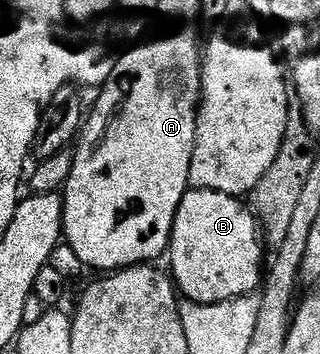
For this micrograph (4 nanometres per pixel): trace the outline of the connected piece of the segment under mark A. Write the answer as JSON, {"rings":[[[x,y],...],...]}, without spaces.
{"rings":[[[176,31],[173,35],[160,35],[157,39],[148,39],[145,43],[137,42],[129,46],[117,58],[116,68],[112,76],[99,88],[100,96],[96,99],[96,108],[83,120],[82,130],[78,135],[72,156],[74,169],[70,169],[70,177],[63,189],[64,197],[64,233],[63,238],[78,257],[82,257],[85,268],[92,267],[96,273],[115,273],[126,267],[138,267],[151,264],[160,254],[169,250],[172,241],[172,226],[178,213],[178,205],[185,191],[189,190],[188,174],[192,164],[192,154],[196,148],[196,117],[202,102],[202,50],[200,39],[192,31]]]}

